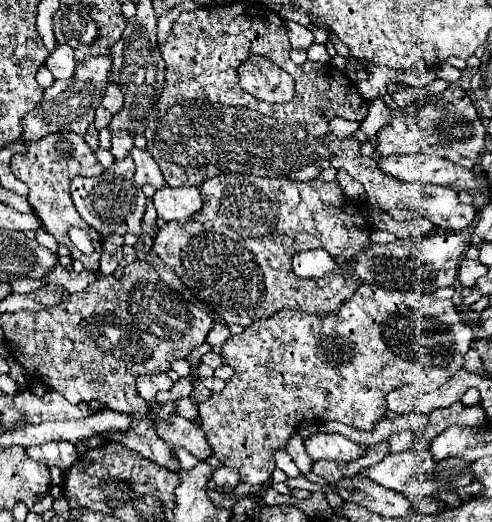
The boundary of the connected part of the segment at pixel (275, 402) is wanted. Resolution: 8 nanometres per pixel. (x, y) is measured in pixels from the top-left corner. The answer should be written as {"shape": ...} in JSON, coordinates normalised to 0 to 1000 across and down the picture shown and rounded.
{"shape":[[[730,546],[726,557],[693,580],[689,596],[665,607],[648,607],[648,603],[628,603],[616,596],[591,596],[591,592],[575,592],[555,600],[543,611],[518,615],[506,626],[498,626],[498,634],[490,642],[465,646],[449,672],[453,672],[453,688],[457,695],[465,695],[478,707],[474,726],[461,734],[461,741],[445,753],[433,753],[417,772],[404,776],[404,795],[409,795],[409,822],[429,852],[433,872],[461,895],[478,895],[486,902],[486,918],[490,925],[510,925],[510,929],[535,929],[539,921],[551,918],[551,906],[559,898],[559,883],[555,883],[555,860],[579,860],[583,845],[591,841],[591,833],[604,822],[608,807],[646,807],[646,810],[665,810],[665,807],[693,807],[701,814],[713,814],[730,826],[758,826],[762,810],[774,807],[783,799],[787,787],[787,768],[783,757],[799,745],[811,745],[819,738],[831,734],[848,734],[852,741],[860,741],[864,749],[884,749],[888,741],[896,741],[929,707],[937,707],[941,699],[941,680],[953,672],[961,653],[961,638],[957,626],[937,611],[933,596],[925,592],[917,573],[884,573],[880,565],[868,561],[835,561],[835,557],[795,557],[795,554],[778,554],[766,546]]]}

